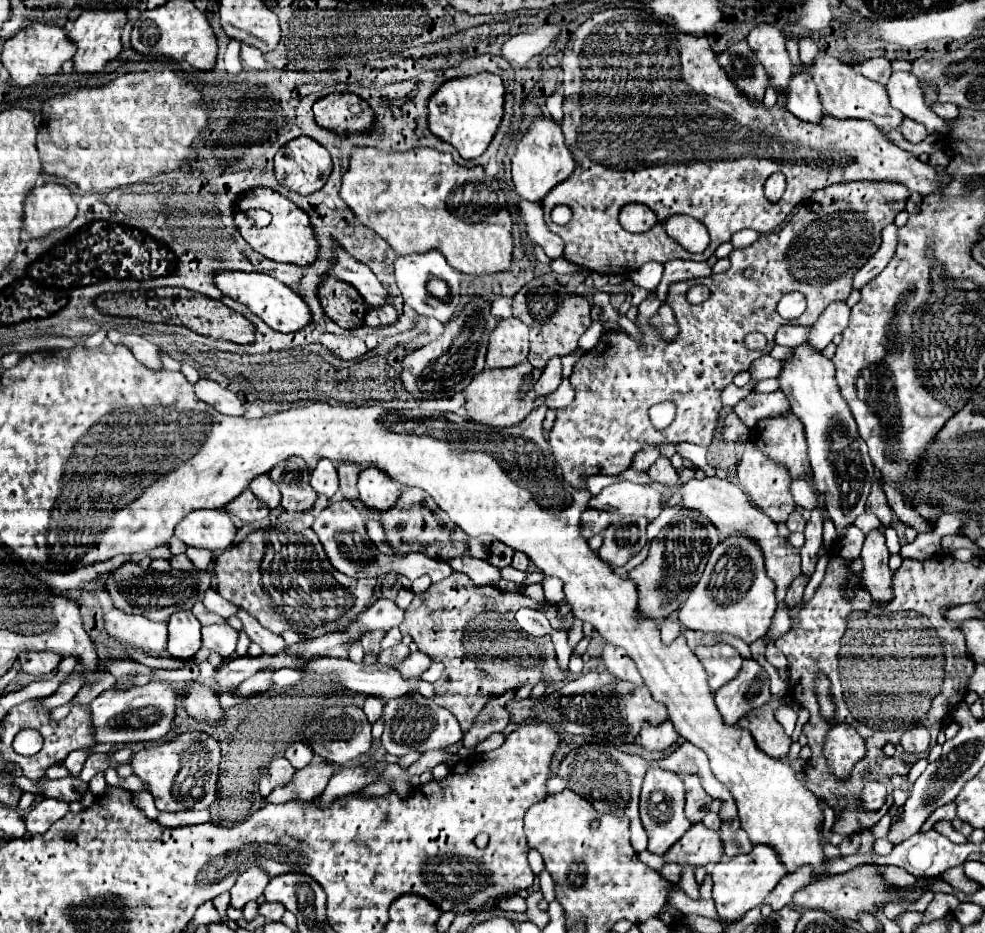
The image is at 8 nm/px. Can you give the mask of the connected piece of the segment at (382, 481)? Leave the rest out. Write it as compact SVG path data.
M366 468L358 478L358 490L364 508L384 512L394 508L400 498L398 494L402 492L402 486L394 484L394 480L386 480L386 476L382 476L382 472L378 472L376 468Z

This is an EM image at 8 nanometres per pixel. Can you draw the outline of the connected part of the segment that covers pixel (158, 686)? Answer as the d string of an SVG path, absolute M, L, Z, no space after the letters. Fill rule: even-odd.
M150 682L146 686L134 686L126 692L106 690L102 692L90 706L94 718L94 732L98 742L110 744L130 744L130 742L148 742L162 740L174 726L178 696L187 692L184 683L170 684L166 682Z

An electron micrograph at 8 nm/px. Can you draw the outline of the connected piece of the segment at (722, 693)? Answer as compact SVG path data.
M744 660L742 672L718 692L714 692L716 708L722 712L724 724L732 726L750 710L764 706L772 698L768 674L756 660Z

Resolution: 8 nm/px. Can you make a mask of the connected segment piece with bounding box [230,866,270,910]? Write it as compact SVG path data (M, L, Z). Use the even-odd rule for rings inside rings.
M258 866L248 868L244 874L238 876L236 884L230 890L230 894L232 894L232 906L238 908L238 910L242 910L246 902L256 900L264 892L264 888L266 888L268 882L270 882L270 876L262 868L258 868Z

